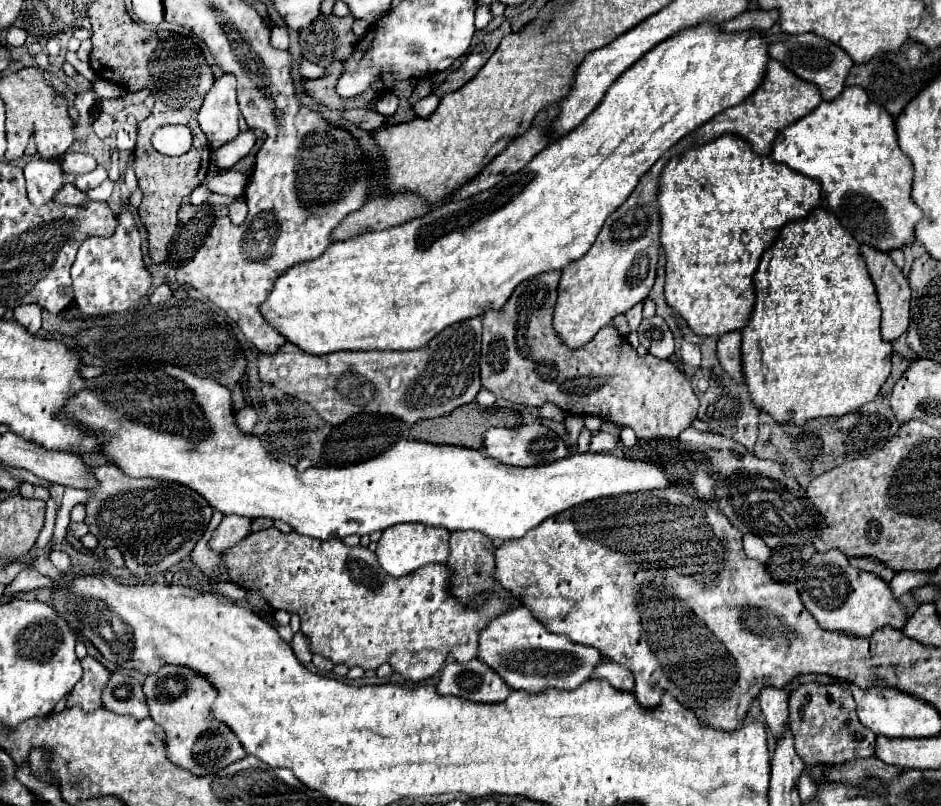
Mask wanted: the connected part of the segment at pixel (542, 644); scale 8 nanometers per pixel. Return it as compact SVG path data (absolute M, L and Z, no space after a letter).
M527 606L501 614L481 630L477 658L491 666L513 690L525 692L543 692L547 688L575 690L591 678L597 664L605 662L597 648L573 644L567 636L549 632Z

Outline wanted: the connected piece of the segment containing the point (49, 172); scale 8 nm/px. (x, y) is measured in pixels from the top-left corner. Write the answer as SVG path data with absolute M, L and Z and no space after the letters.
M33 160L25 166L27 194L33 206L45 206L55 200L59 188L63 188L61 164L51 160Z

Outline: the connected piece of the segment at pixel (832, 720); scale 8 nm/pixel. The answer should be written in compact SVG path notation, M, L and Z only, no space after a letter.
M801 684L789 700L789 718L795 736L795 750L807 766L817 762L835 766L857 758L875 756L877 736L869 728L863 728L863 724L859 724L855 700L851 696L851 690L843 684Z

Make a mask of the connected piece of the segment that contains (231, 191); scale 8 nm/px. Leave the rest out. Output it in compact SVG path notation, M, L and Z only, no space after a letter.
M235 170L219 172L215 176L205 178L205 184L211 192L225 194L225 196L231 196L231 198L237 198L237 196L243 194L245 182L247 182L247 176L241 174L241 172L235 172Z

